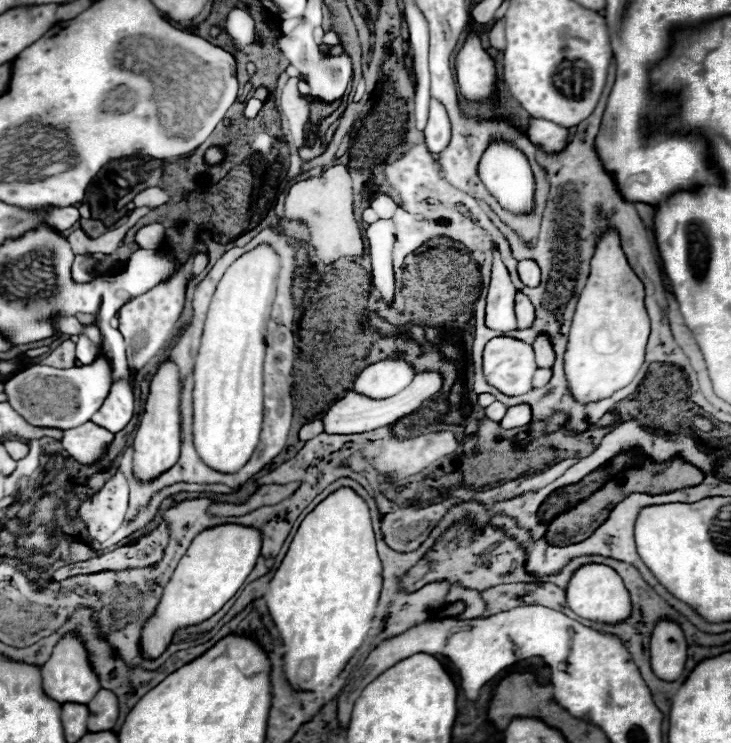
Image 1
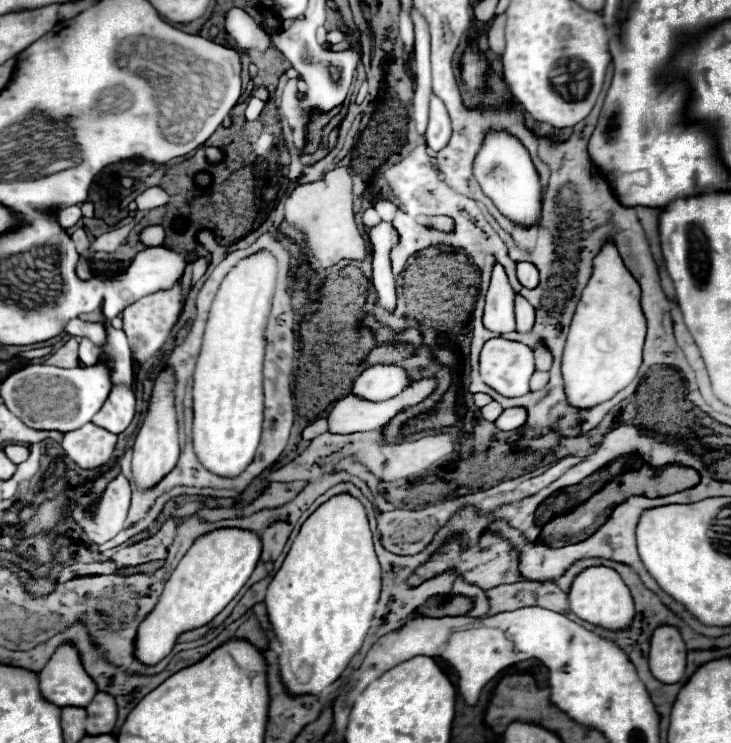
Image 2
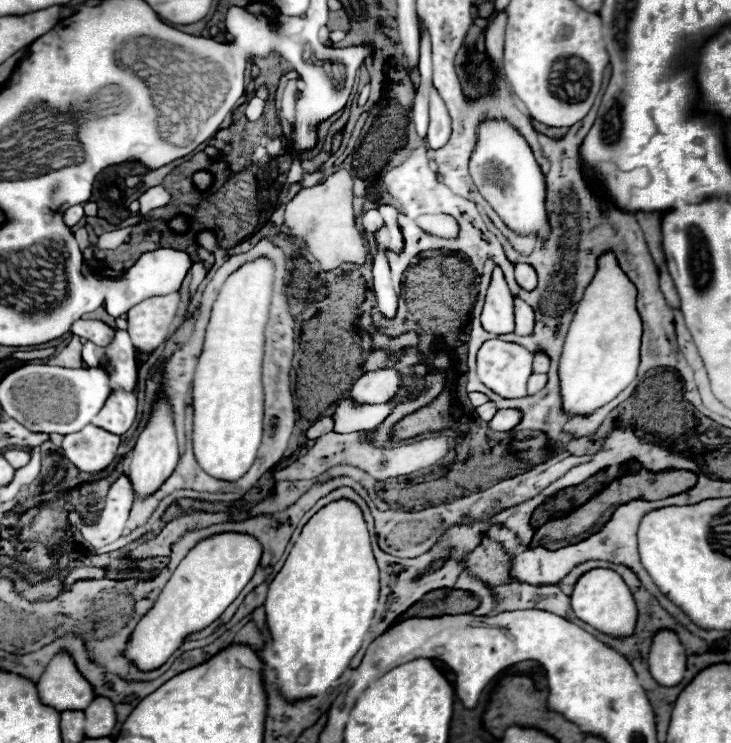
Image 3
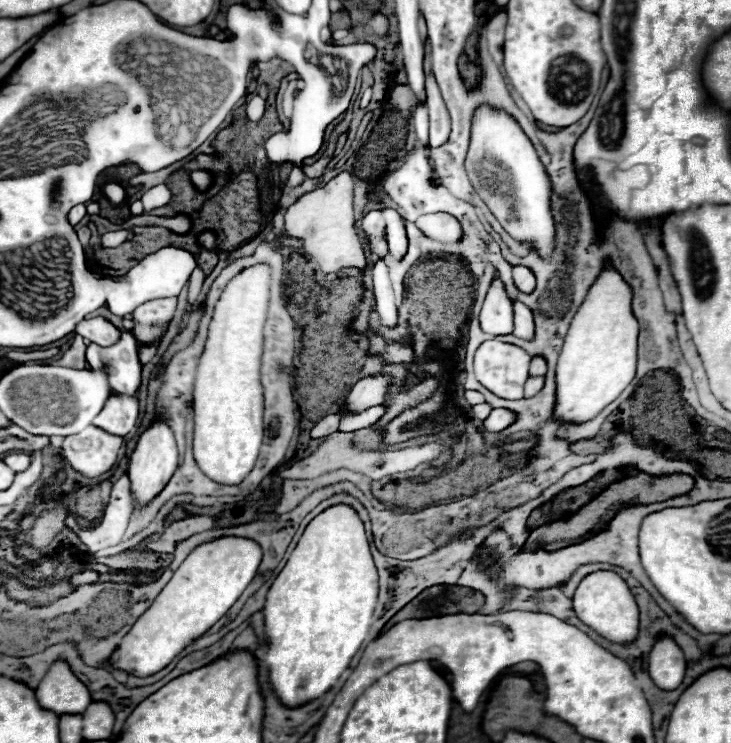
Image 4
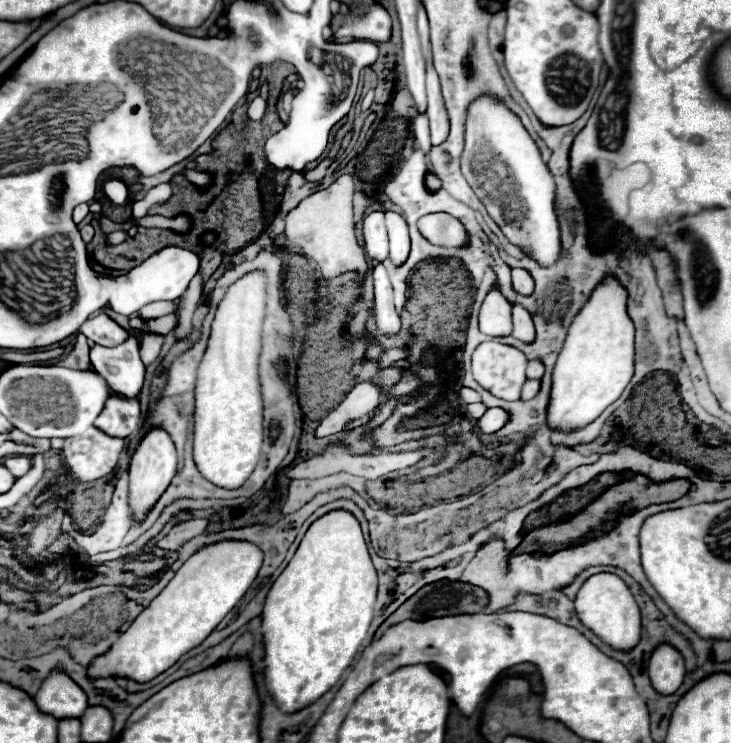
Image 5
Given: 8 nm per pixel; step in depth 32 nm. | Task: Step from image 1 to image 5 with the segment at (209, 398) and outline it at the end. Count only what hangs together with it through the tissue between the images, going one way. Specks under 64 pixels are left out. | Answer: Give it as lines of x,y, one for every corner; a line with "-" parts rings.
254,270
228,286
210,326
210,340
198,364
194,388
194,462
204,478
222,488
240,488
258,464
262,448
262,388
258,358
262,350
262,324
266,316
266,272

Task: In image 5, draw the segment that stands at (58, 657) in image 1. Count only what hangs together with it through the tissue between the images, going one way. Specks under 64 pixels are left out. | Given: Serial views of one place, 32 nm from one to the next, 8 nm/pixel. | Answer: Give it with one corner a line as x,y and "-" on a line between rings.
62,670
48,674
34,700
42,712
52,714
58,720
70,716
78,718
88,708
86,692

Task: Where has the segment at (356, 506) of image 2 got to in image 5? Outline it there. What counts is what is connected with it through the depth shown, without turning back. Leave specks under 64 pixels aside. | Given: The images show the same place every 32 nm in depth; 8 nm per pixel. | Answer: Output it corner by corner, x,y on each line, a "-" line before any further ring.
330,510
328,514
320,516
318,520
314,520
310,524
310,528
306,530
304,538
300,540
298,550
294,552
292,560
288,562
288,566
282,570
282,574
274,580
268,596
266,596
266,604
262,610
262,630
264,630
264,642
266,642
266,658
264,658
264,666
266,666
266,686
270,690
270,694
274,696
276,704
286,710
286,712
296,712
306,708
308,704
312,704
314,700
318,700
322,694
326,694
342,676
342,672
352,664
354,654
358,652
358,648
362,646
362,640
368,634
368,628
372,624
372,616
374,616
374,604
376,604
376,592
378,592
378,576
376,576
376,568
372,564
370,552
368,552
368,544
366,538
362,534
360,522
348,512
348,510

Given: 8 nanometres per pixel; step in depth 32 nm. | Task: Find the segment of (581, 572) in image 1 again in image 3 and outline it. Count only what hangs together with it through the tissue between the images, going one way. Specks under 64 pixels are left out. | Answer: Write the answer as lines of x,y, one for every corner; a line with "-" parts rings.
594,568
594,570
588,570
586,574
582,574
582,578
578,578
578,582
570,594
570,604
572,604
572,612
580,620
588,622
590,626
594,626
596,630
600,630
604,634
628,636
634,630
638,610
632,600
632,594
626,588
624,580
608,568

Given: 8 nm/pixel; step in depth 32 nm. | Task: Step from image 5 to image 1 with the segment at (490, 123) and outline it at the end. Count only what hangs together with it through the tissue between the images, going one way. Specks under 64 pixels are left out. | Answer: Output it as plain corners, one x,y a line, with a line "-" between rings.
498,142
492,144
482,160
480,160
480,178
486,184
486,188
492,192
492,196
498,198
498,202
508,208
508,210
524,210
532,206
532,196
534,196
534,178
528,160
520,150
516,150
508,142

